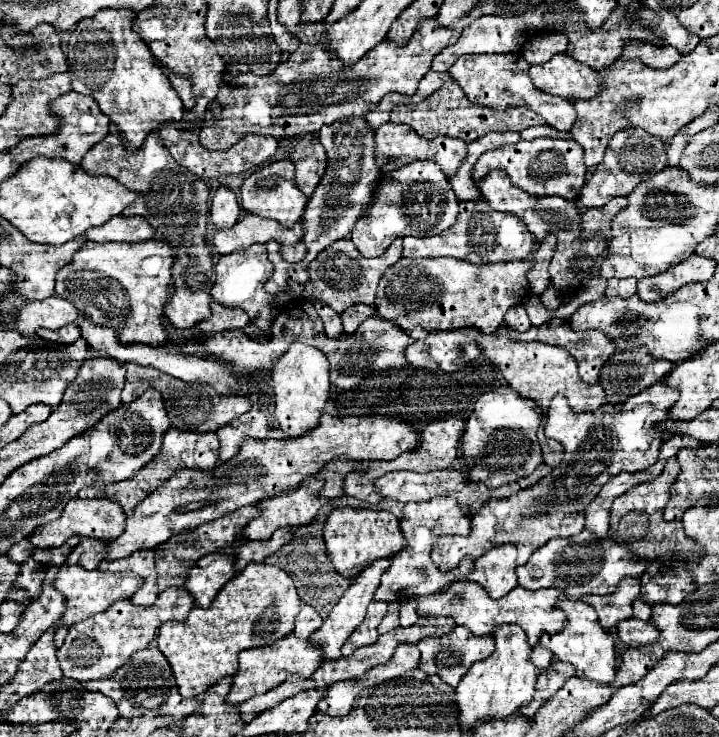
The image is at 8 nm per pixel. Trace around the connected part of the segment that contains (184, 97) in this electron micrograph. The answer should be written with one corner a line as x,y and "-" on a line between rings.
165,69
165,73
169,75
169,79
171,79
171,85
175,87
177,95
181,97
181,101
183,101
185,109
191,109
191,107
195,105
195,101
193,101
193,95
191,95
191,83
189,83
187,79
181,79
181,77
175,77
175,75
173,75
171,71
167,71
167,69

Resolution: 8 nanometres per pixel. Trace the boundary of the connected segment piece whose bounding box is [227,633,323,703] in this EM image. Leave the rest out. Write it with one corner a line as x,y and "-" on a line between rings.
295,633
279,639
273,645
241,651
239,653
239,671
233,679
233,687
227,695
227,701
229,703
243,703
243,701
251,699
253,695
265,693
265,691
281,685
293,673
309,677
319,667
321,655
323,655
323,647
317,647
315,643
311,643
311,639
307,639
307,641
299,639

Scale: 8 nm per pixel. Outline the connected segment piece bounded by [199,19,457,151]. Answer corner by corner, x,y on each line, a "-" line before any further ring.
423,21
413,33
409,45
399,47
393,41
383,41
375,45
363,59
359,59
351,67
341,67
325,47
301,43
299,49
291,53
289,61
281,63
273,71
273,75
225,75
223,85
217,93
217,101
225,107
225,113
217,121
213,121
209,113
205,113
199,141
207,149
223,151
237,143
239,137
243,137
245,133
273,135
275,139
317,133
321,125
345,117
363,117
367,111
375,109
385,93
399,91
403,95
413,95
421,77
431,69
431,61
439,53
439,49
451,45
457,37
453,29
439,25
423,29
423,25
427,23
437,21

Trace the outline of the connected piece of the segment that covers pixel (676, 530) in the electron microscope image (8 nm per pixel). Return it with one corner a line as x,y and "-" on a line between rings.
671,457
665,463
665,469
661,471
661,475
657,479
651,479
643,485
637,485
613,501
609,537
615,539
619,545
627,547
629,551
633,551
637,559
671,563
673,559
697,561
701,555
699,547
689,537
685,537
681,521
679,523
667,523
663,519
663,509
665,509
669,495
671,495
669,485
677,479
677,475
679,475
679,463
675,457

